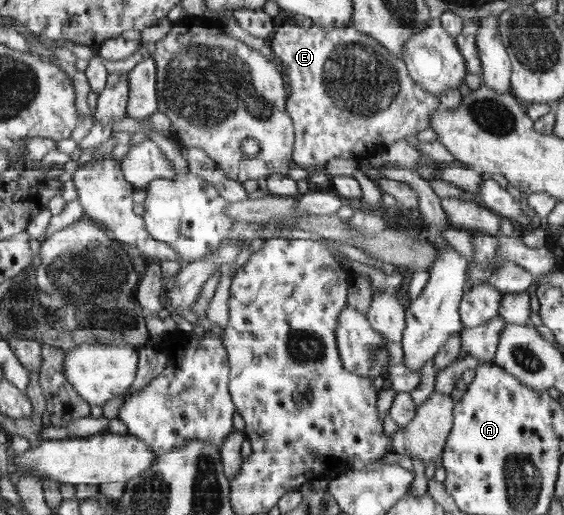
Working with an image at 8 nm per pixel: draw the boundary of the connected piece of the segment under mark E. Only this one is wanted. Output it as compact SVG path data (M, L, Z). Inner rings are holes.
M293 19L279 21L278 29L274 33L274 38L271 42L271 49L278 61L278 64L285 72L287 79L287 86L289 88L288 111L291 118L293 118L295 128L295 145L293 151L293 159L298 166L307 171L323 171L327 161L333 157L341 157L343 159L358 159L361 157L376 157L377 149L385 147L389 149L393 144L399 140L414 141L419 131L431 127L431 112L435 112L437 108L441 107L441 101L438 96L427 91L421 84L417 83L408 71L407 64L404 58L399 58L395 52L391 52L389 48L385 47L379 40L373 36L367 35L357 28L343 27L343 29L323 29L319 25L312 24L311 27L305 29L295 23Z

